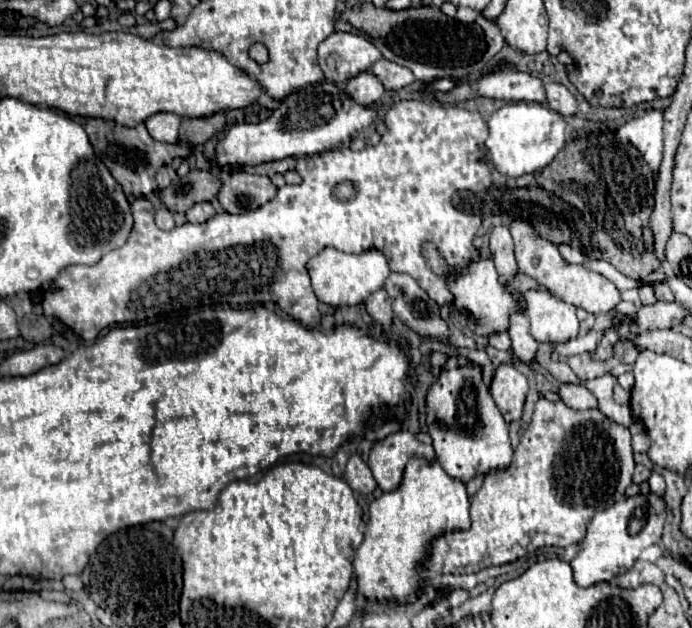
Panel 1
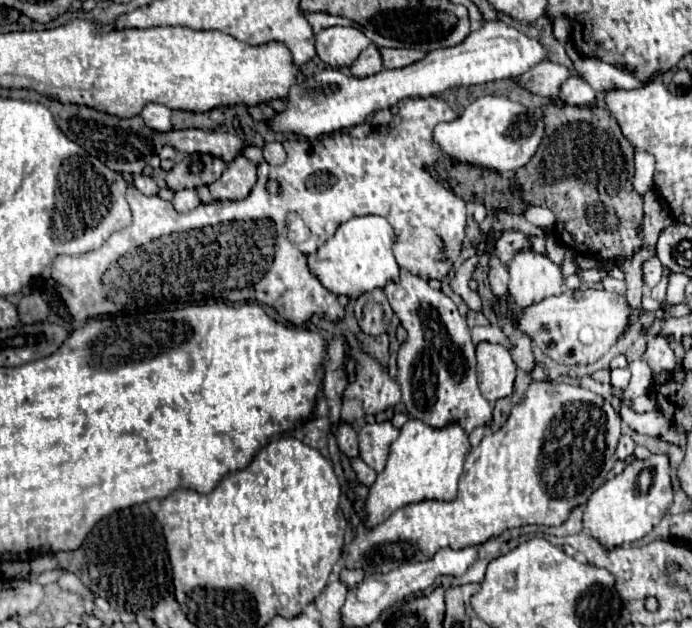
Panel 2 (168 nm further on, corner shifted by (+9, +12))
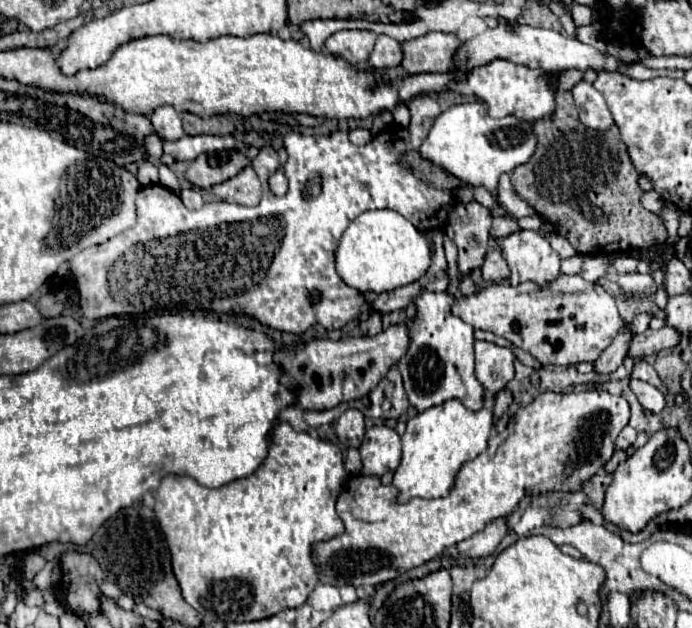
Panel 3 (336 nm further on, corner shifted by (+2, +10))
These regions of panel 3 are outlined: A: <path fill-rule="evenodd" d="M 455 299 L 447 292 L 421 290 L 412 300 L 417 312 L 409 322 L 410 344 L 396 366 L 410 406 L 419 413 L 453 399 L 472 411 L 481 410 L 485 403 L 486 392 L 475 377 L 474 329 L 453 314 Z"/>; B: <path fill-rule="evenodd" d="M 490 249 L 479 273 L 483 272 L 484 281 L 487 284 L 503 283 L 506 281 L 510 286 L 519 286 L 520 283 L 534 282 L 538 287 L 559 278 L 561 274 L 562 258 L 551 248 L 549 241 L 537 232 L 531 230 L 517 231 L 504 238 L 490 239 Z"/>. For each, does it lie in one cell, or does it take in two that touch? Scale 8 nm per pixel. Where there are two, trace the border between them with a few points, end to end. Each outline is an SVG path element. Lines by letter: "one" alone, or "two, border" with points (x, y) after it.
A: one
B: two, border (491, 248), (497, 246), (508, 265), (510, 274), (507, 281)

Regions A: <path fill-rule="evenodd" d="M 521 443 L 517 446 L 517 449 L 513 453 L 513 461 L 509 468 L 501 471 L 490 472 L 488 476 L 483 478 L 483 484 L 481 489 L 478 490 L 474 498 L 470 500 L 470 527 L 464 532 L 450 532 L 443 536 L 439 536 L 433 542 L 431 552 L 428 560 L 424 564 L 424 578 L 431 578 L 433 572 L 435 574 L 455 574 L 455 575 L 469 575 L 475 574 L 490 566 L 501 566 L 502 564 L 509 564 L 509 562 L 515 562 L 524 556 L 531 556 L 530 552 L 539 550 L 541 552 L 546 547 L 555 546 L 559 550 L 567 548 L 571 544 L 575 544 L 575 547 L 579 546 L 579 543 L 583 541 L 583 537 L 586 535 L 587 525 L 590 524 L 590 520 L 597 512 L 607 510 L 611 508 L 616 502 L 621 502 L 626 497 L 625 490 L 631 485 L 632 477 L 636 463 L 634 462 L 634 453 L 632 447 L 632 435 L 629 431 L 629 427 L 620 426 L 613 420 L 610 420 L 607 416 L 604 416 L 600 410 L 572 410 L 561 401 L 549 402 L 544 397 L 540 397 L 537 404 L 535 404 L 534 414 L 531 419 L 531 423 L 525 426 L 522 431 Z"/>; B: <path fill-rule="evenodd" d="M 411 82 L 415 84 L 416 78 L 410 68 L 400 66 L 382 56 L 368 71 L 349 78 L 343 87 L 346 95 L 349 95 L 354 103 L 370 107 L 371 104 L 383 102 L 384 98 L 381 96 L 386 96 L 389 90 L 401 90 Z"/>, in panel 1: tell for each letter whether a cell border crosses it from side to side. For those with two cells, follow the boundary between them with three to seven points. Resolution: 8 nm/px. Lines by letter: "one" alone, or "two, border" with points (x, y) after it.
A: one
B: two, border (367, 71), (370, 71), (378, 79), (386, 92)

